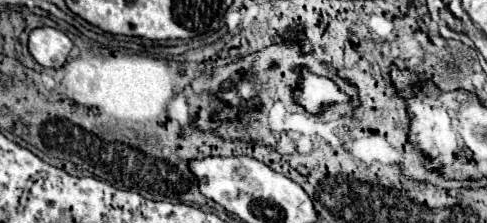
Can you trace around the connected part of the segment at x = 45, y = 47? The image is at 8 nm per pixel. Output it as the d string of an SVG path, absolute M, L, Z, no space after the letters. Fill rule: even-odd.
M35 28L29 34L29 52L31 56L47 68L61 68L67 62L67 56L73 48L73 42L67 34L55 28Z

